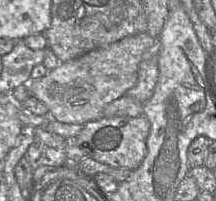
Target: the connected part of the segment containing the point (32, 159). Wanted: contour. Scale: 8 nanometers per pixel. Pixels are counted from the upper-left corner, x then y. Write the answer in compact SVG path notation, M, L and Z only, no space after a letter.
M38 127L34 132L34 139L24 156L33 168L39 166L63 166L68 164L65 153L66 139L62 136Z

